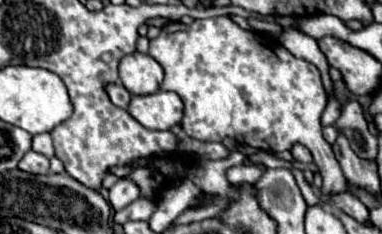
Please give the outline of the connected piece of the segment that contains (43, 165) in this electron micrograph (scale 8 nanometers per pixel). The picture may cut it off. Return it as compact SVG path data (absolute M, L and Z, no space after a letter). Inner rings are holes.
M29 150L29 152L21 158L19 168L25 170L25 172L31 172L31 174L47 174L47 172L49 172L49 158L45 158L45 156L39 154L39 152Z

